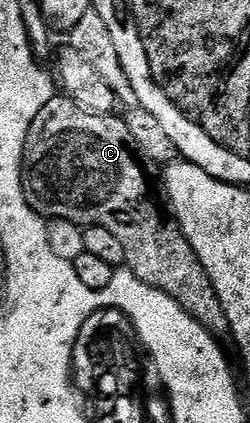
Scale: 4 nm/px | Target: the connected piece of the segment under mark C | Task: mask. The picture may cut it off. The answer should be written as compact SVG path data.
M54 95L42 111L38 111L38 119L30 127L24 144L24 158L20 168L22 187L26 195L26 203L41 217L66 219L75 225L87 227L97 225L106 227L115 235L126 251L124 265L148 289L157 289L167 293L170 299L179 303L187 316L194 318L202 328L213 335L229 332L226 311L222 311L222 303L214 291L214 283L210 283L210 275L206 275L206 267L194 255L194 247L180 230L180 225L172 216L162 192L161 166L148 161L146 155L138 148L134 135L130 135L130 127L126 127L123 116L106 113L92 113L84 109L67 95Z

